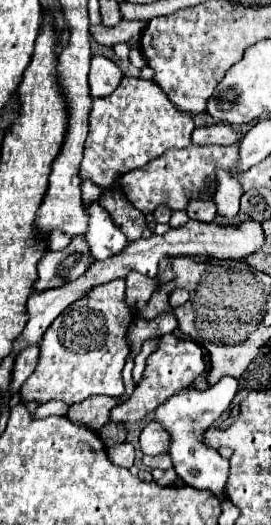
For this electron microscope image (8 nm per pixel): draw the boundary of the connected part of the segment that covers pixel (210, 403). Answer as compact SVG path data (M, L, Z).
M222 377L216 385L208 387L206 391L182 389L154 411L154 421L160 423L172 435L172 445L168 455L174 461L174 471L180 475L180 479L186 485L196 489L208 489L212 493L224 491L230 469L228 459L224 459L216 449L206 447L200 441L200 437L230 407L230 401L234 399L236 391L238 391L238 381L234 377Z

